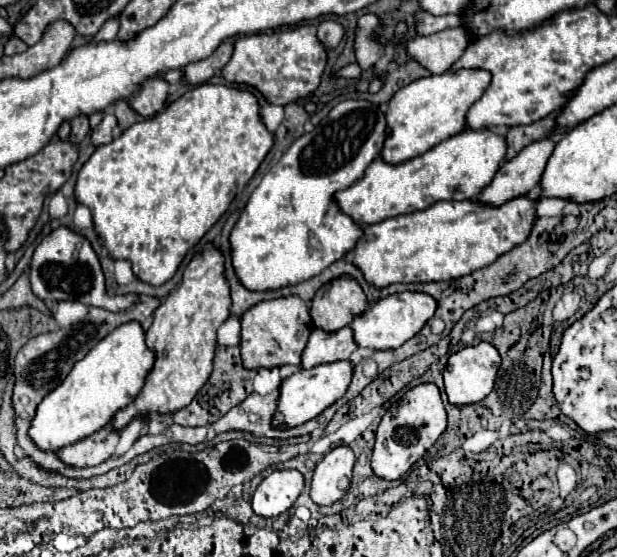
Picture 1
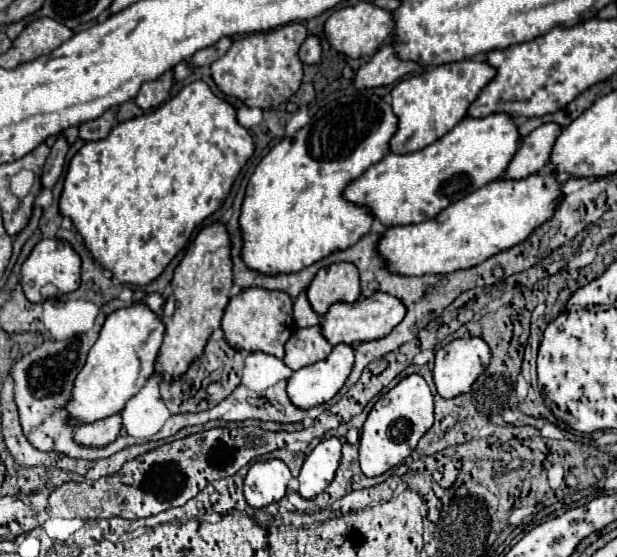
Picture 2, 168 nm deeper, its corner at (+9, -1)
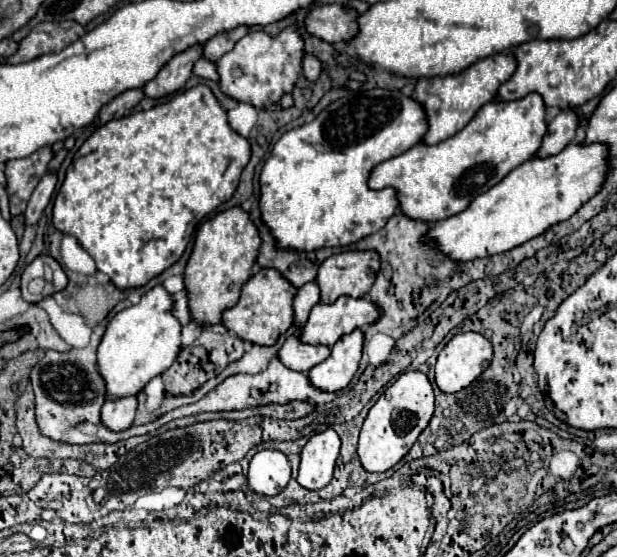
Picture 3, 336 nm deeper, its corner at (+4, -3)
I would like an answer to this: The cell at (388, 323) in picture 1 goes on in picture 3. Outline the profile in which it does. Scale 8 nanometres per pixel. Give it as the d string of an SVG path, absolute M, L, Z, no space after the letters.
M339 297L335 303L331 305L325 305L325 303L319 303L313 307L311 315L309 315L309 321L305 323L303 327L303 333L301 333L301 339L305 343L311 343L311 345L327 345L327 347L333 347L343 335L347 333L353 333L355 329L361 329L363 325L371 325L375 321L381 319L381 307L369 299L353 299L353 297Z

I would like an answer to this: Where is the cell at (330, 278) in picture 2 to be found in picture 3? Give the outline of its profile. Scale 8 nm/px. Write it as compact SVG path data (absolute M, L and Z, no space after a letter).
M345 251L329 257L327 261L321 263L315 279L321 289L321 301L333 303L341 295L349 295L355 299L363 297L375 281L375 275L377 275L375 271L379 271L379 255L375 251Z

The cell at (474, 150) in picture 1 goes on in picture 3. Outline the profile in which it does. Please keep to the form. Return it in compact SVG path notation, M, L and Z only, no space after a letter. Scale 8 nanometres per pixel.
M537 93L519 101L487 103L453 137L437 145L415 145L409 151L379 163L369 177L369 189L393 187L399 211L415 221L441 221L461 213L475 197L497 185L509 171L529 161L547 131L545 103Z

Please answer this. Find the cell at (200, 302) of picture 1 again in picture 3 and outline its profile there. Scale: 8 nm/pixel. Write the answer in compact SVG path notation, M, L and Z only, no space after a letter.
M239 207L217 213L199 227L193 253L185 267L185 289L191 321L203 327L221 323L221 313L225 309L231 309L239 301L239 291L251 277L251 267L255 265L259 245L261 239L255 225Z

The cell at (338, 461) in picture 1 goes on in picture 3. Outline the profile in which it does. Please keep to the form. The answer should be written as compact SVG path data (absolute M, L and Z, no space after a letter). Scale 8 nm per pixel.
M325 429L313 435L301 451L301 465L299 465L299 485L317 491L329 485L333 479L333 469L339 457L341 439L333 429Z

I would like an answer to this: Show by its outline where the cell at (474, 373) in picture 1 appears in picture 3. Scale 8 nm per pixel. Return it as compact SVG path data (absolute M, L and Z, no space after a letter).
M459 333L455 335L439 353L435 365L435 383L443 393L457 393L469 383L473 383L485 369L483 363L491 363L493 347L481 333Z

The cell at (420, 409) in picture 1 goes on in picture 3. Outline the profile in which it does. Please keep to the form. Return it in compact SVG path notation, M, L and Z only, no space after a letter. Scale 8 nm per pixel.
M405 371L385 393L377 399L371 411L365 417L359 435L359 459L365 471L383 473L397 465L407 451L413 447L421 431L429 425L435 411L435 397L433 387L421 371Z

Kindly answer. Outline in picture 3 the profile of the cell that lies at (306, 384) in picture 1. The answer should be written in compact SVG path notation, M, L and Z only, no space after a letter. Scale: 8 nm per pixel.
M359 329L349 335L343 335L331 347L331 355L309 371L311 385L327 393L337 393L345 389L353 379L353 375L357 373L361 361L361 347L363 347L363 333Z

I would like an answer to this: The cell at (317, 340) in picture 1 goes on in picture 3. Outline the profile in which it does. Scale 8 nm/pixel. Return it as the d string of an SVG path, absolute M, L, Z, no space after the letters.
M295 333L295 335L287 337L287 341L279 349L277 357L285 367L305 373L311 367L325 361L329 357L329 353L331 353L331 349L327 345L309 345L305 341L301 341L301 337Z

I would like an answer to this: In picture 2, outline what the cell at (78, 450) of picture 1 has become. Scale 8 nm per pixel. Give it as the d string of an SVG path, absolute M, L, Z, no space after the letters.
M110 415L104 419L98 419L94 423L84 423L74 427L74 435L78 443L88 443L90 447L104 447L112 443L122 429L122 415Z

